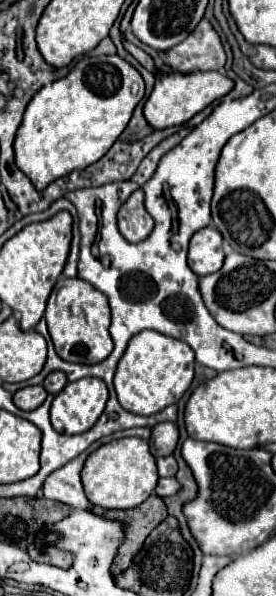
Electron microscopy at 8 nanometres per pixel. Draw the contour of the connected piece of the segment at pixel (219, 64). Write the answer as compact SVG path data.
M202 19L198 23L198 29L194 29L194 33L186 37L186 41L174 45L174 49L168 51L156 51L150 49L148 45L142 45L142 41L138 41L132 35L132 31L126 31L124 39L140 47L142 51L146 51L154 59L156 69L162 73L172 73L172 71L180 71L180 73L220 71L222 73L224 71L226 53L222 49L218 33L212 29L208 19Z

